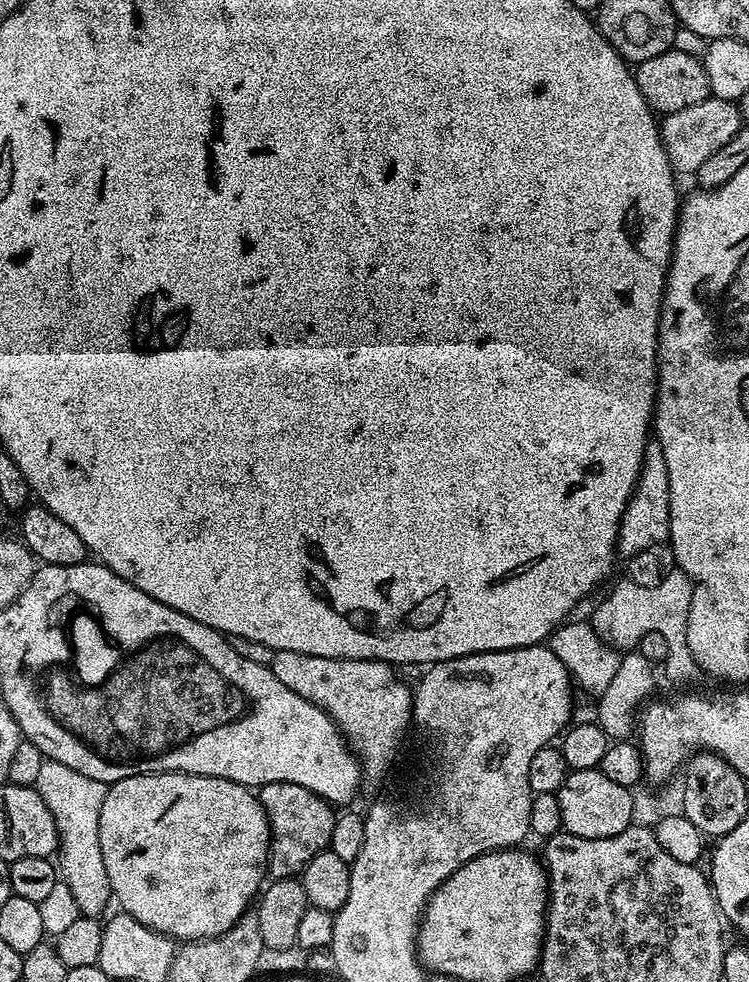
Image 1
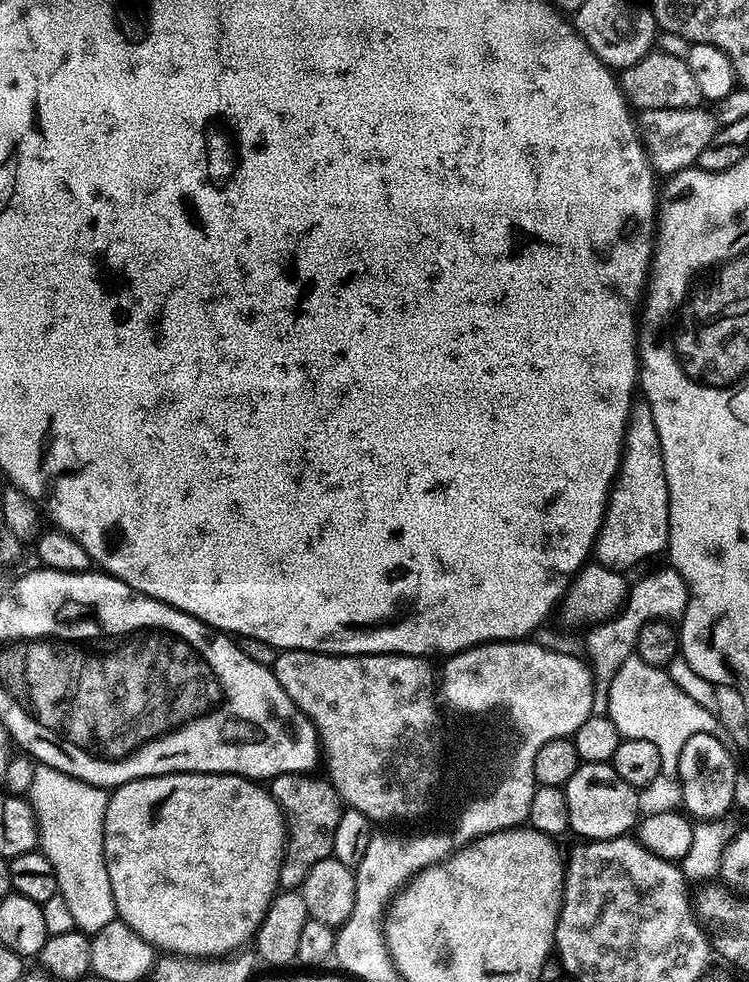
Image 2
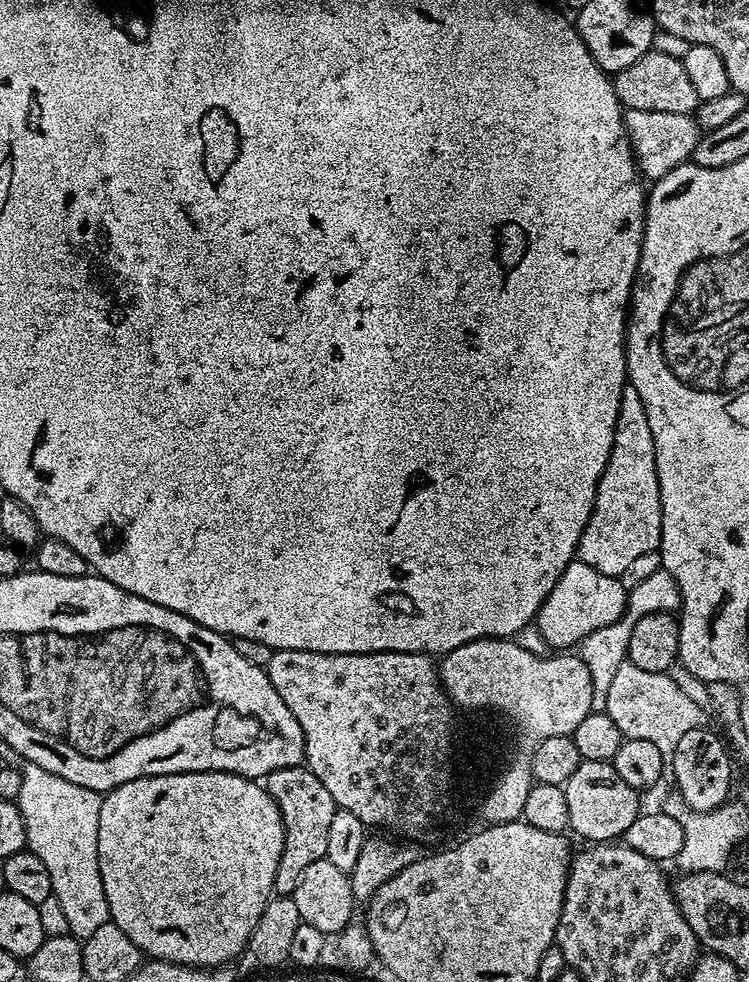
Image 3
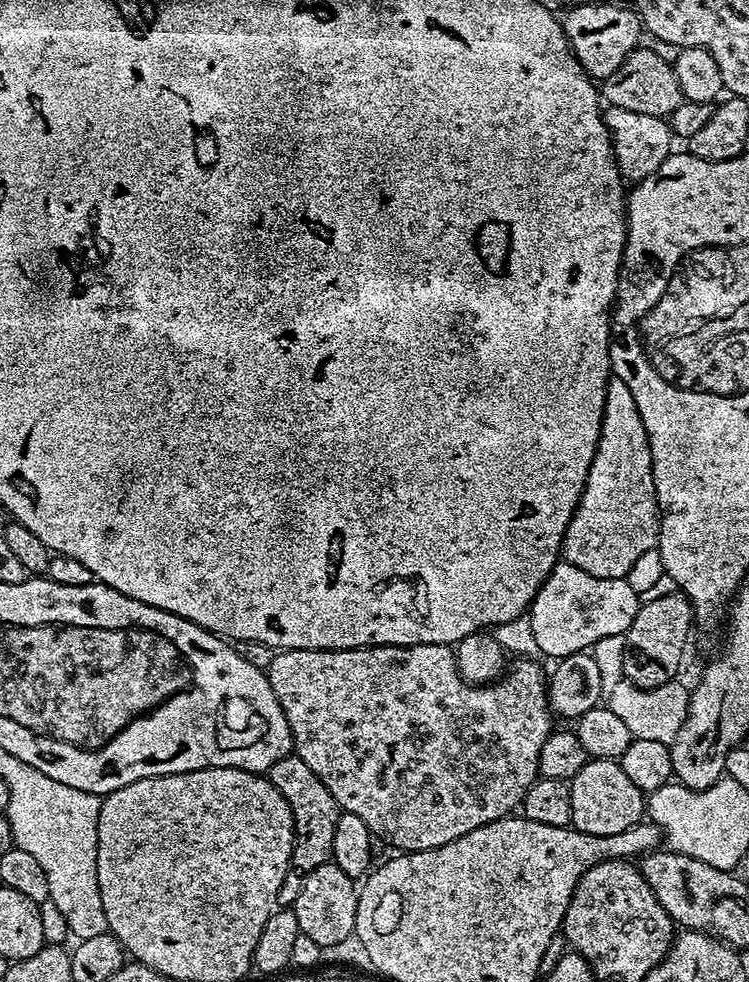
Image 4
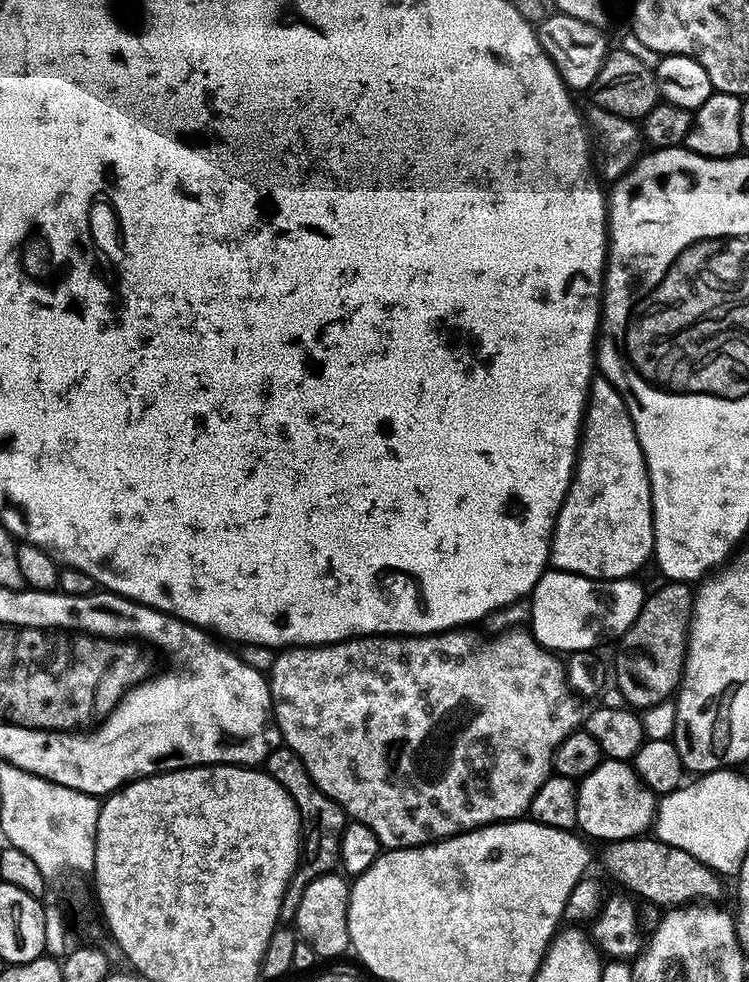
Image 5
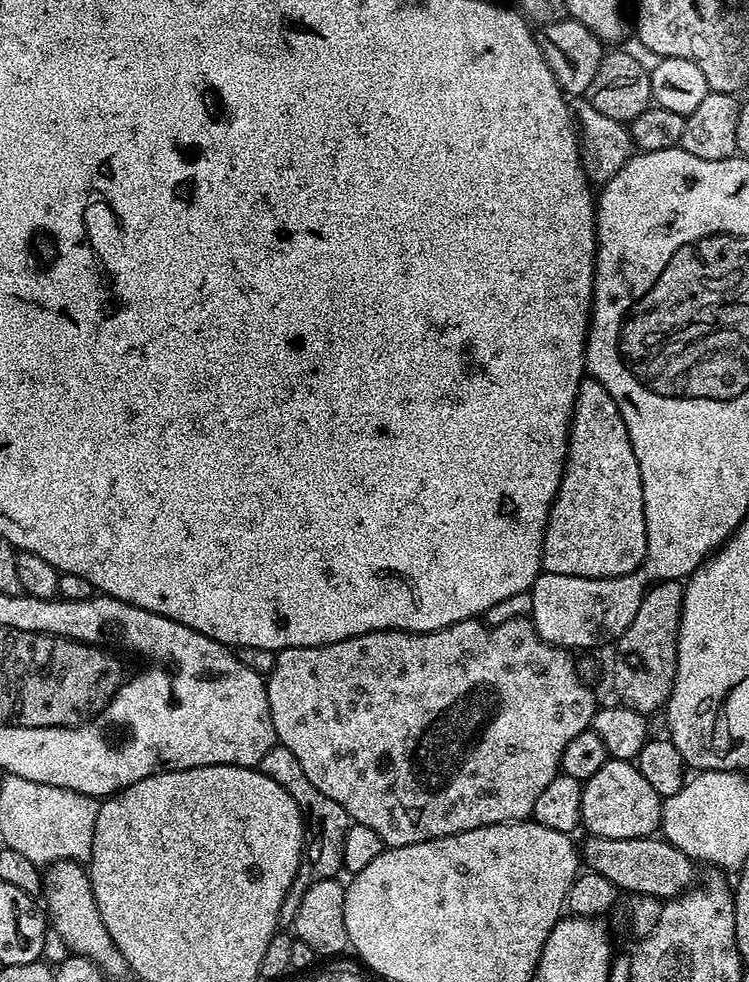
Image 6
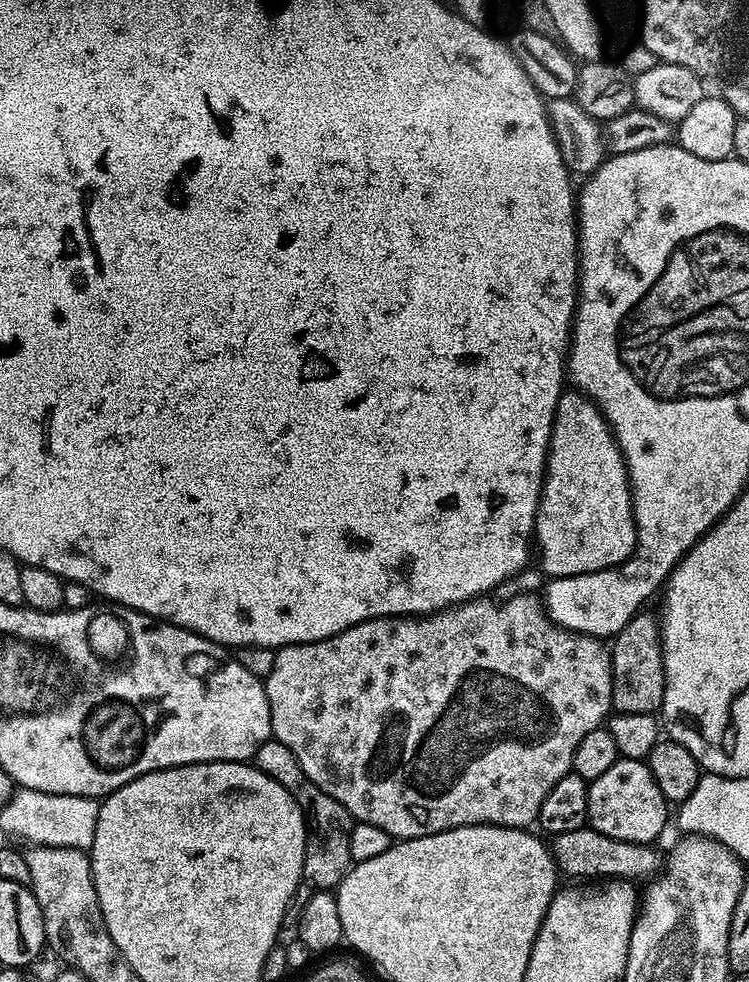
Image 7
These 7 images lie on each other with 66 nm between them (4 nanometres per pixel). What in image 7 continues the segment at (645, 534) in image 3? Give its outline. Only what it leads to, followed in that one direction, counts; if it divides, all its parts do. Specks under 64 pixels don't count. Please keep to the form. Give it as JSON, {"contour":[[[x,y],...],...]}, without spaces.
{"contour":[[[565,390],[556,407],[556,421],[552,423],[552,437],[548,443],[548,461],[544,464],[544,485],[540,488],[540,508],[536,512],[535,543],[540,543],[540,568],[545,577],[581,576],[594,574],[598,570],[616,568],[633,556],[636,550],[636,519],[632,509],[632,487],[628,485],[628,467],[624,465],[624,455],[616,445],[616,436],[608,420],[600,413],[600,407],[589,396],[579,390]]]}

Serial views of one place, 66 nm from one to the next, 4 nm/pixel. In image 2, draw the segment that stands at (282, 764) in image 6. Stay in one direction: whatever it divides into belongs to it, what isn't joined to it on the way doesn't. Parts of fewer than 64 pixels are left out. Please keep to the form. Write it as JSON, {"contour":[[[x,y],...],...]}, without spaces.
{"contour":[[[295,772],[294,774],[282,774],[273,776],[270,781],[270,791],[276,805],[280,807],[280,813],[284,817],[284,854],[280,859],[280,883],[284,890],[296,890],[301,887],[304,879],[310,872],[310,868],[316,862],[332,856],[334,846],[334,830],[338,830],[338,818],[342,811],[342,801],[336,789],[327,779],[319,780],[316,774]]]}

